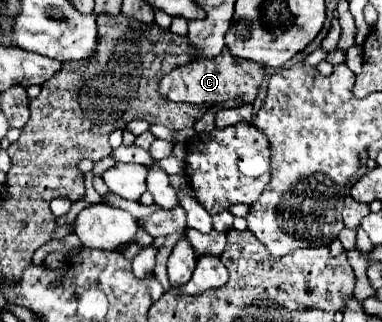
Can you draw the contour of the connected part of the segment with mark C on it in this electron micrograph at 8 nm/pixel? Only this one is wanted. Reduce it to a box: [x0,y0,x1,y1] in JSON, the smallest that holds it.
[160,51,264,105]

